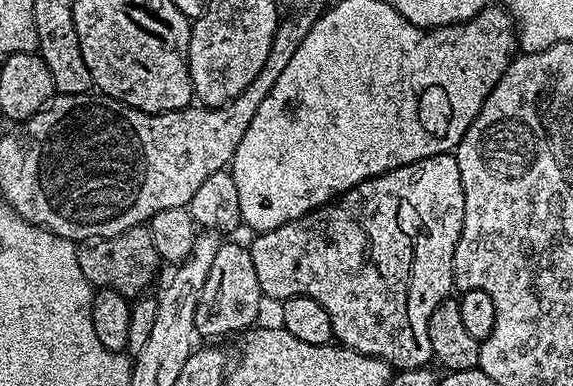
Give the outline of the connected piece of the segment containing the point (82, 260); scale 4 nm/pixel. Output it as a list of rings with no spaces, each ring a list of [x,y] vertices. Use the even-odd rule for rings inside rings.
[[[134,225],[128,231],[117,233],[114,237],[91,239],[79,244],[77,250],[80,271],[84,271],[84,279],[88,279],[91,286],[98,289],[111,289],[120,295],[124,295],[127,299],[134,299],[139,295],[145,294],[149,290],[146,288],[153,283],[154,276],[158,273],[158,265],[160,266],[160,258],[156,251],[156,246],[152,244],[152,235],[149,228],[142,225]]]

